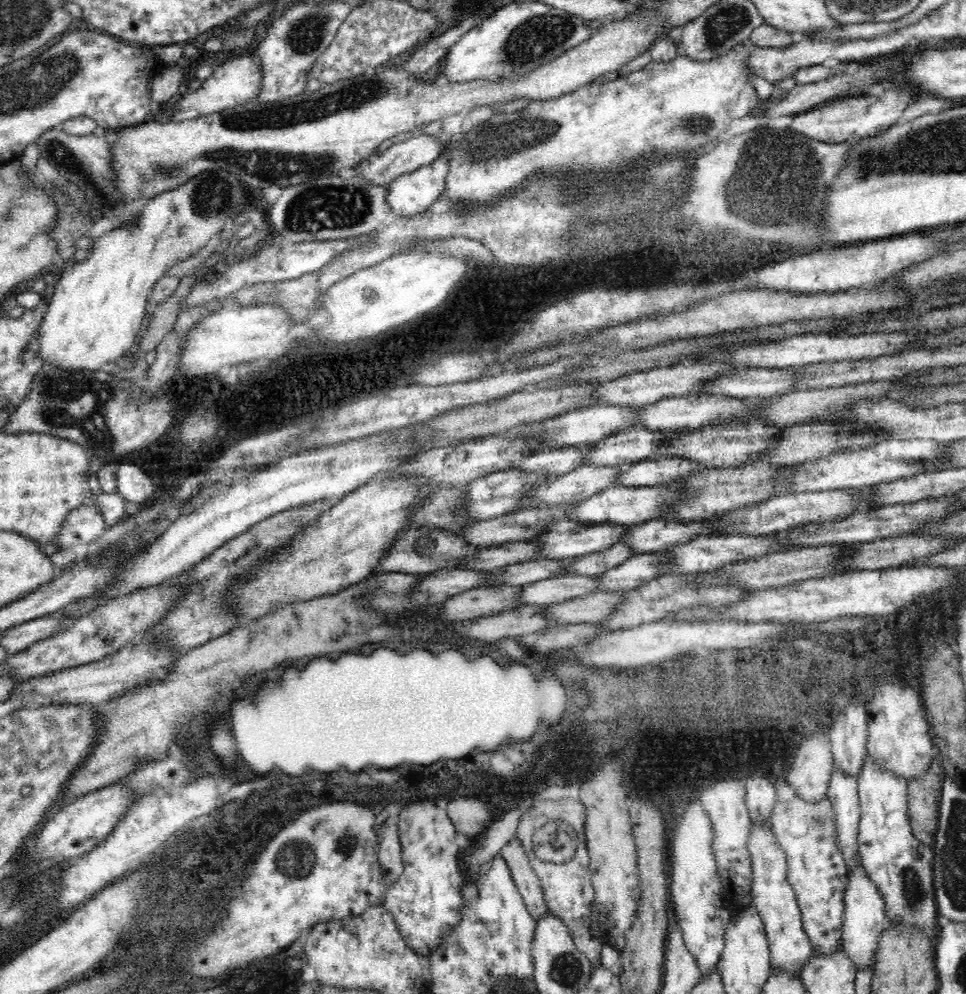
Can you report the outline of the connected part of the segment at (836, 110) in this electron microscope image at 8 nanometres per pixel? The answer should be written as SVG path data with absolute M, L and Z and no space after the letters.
M888 90L888 92L874 92L873 95L864 94L862 98L838 99L832 104L794 115L788 128L806 137L829 144L864 140L874 137L876 132L881 130L878 129L880 126L891 127L896 124L896 120L908 107L908 102L912 102L914 98L920 98L920 95L920 92L908 92L908 90Z

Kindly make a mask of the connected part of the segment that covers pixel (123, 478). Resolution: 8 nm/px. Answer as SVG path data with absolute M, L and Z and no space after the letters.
M120 463L117 467L116 484L117 494L126 501L142 504L146 500L152 500L156 495L156 488L144 469L129 463Z

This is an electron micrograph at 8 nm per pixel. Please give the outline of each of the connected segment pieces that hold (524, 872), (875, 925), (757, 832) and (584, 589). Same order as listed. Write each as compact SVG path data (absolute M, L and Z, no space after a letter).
M512 837L507 843L501 849L501 855L509 866L512 878L524 899L526 908L534 920L538 922L539 918L549 912L540 879L531 867L531 862L520 839Z
M864 867L849 870L849 883L845 890L844 902L842 947L854 963L856 972L862 967L873 968L880 935L891 925L891 920L886 916L886 903L880 889L868 878Z
M751 823L747 849L752 855L753 881L752 903L762 921L770 945L772 969L792 971L801 974L801 968L808 962L813 951L812 942L802 927L802 911L790 882L787 879L787 857L778 844L776 835L766 823Z
M564 575L528 584L524 590L520 590L517 599L526 605L549 605L594 591L600 591L598 578Z

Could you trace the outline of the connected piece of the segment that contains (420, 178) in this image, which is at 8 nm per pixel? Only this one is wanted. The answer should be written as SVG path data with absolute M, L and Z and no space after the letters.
M442 155L430 164L388 182L387 203L392 212L409 219L431 211L446 184L448 159Z

